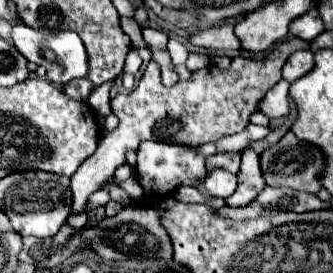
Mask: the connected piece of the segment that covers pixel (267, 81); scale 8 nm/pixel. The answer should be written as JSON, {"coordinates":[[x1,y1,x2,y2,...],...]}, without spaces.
{"coordinates":[[293,38,289,42,281,42,279,48,275,48,275,52,271,52,265,60,249,60,237,56,233,58,227,72,219,72,219,68,207,66,199,72,193,72,193,80,181,80,171,88,161,84,159,66,149,62,135,90,131,94,117,94,111,100,111,112,119,118,117,130,103,133,95,152,71,176,73,214,79,214,85,208,89,194,99,190,109,180,109,176,113,176,117,166,125,164,125,150,137,150,141,140,201,146,241,132,249,124,249,116,257,112,257,102,271,86,281,80,281,68,287,58,297,50,307,50,309,46,309,42]]}

